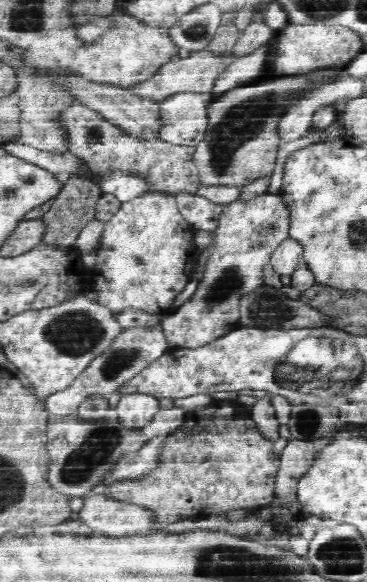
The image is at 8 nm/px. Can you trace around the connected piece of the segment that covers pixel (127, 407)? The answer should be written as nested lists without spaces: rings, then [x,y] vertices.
[[[139,393],[121,396],[116,405],[119,423],[129,430],[147,426],[159,409],[158,399]]]

